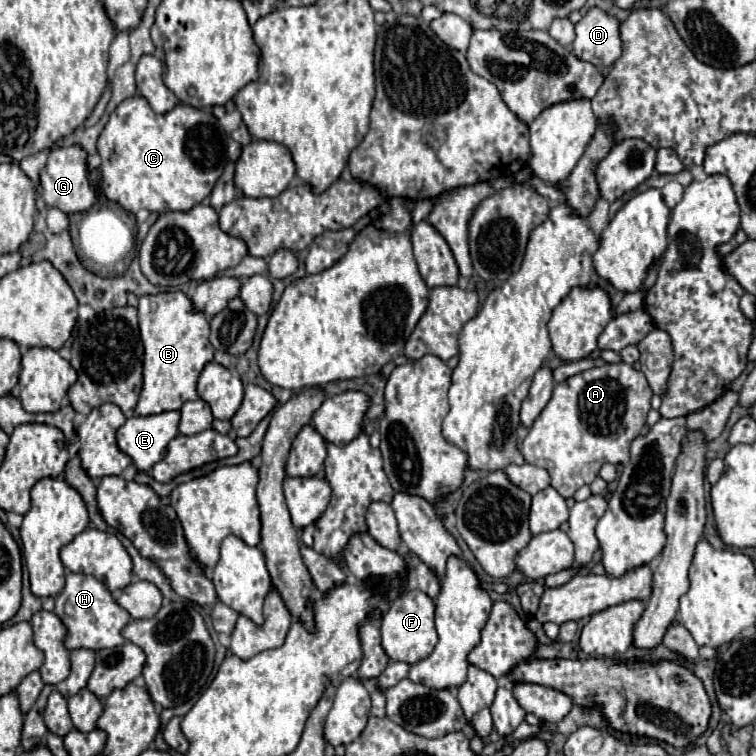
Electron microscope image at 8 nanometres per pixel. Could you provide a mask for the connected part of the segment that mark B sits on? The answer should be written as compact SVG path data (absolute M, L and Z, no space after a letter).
M183 291L143 295L139 297L137 309L145 357L143 389L135 413L155 415L163 411L179 411L183 403L199 399L197 377L205 363L213 359L213 347L209 343L209 321L203 311L195 311L191 299Z

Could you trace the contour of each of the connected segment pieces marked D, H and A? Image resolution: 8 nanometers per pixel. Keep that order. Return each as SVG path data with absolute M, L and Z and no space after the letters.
M591 7L583 17L581 21L575 25L575 41L573 41L573 53L583 59L583 61L589 61L597 67L609 67L615 63L615 59L619 59L621 55L621 37L619 37L619 19L605 13L603 9L599 7Z
M69 573L63 591L55 597L55 613L61 617L61 621L67 625L69 635L65 639L65 647L69 651L73 649L107 649L107 647L119 647L125 643L121 629L131 621L131 615L115 603L113 595L103 587L99 579L93 575L81 575L81 573Z
M607 363L603 367L593 367L591 371L573 375L571 379L555 385L551 401L531 425L521 445L521 453L527 463L549 471L553 489L557 489L565 499L573 497L581 485L589 485L597 477L603 463L621 465L629 459L629 443L641 433L641 427L647 421L651 397L653 391L645 375L627 363Z

